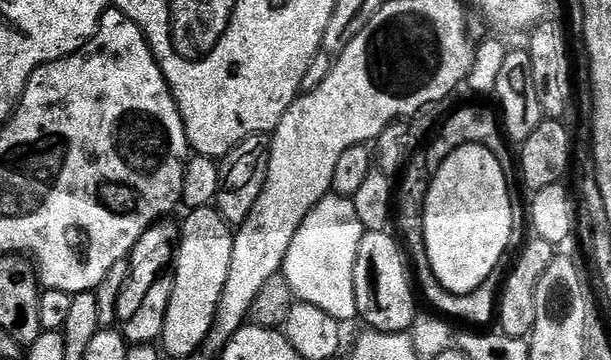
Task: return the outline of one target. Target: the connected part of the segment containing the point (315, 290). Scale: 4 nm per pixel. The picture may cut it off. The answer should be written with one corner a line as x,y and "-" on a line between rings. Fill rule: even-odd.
328,194
322,199
301,224
285,256
282,275
288,278
295,297
324,310
339,323
356,320
355,262
365,233
351,197

